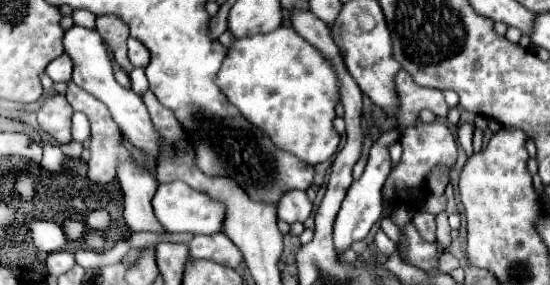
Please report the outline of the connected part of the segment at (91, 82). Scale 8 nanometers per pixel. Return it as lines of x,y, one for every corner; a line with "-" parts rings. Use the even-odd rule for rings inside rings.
72,26
70,30
66,30
64,34
64,48
66,48
66,54
74,60
74,74
72,74
72,80
74,84
78,84
80,88
84,88
86,92
94,94
98,100
102,100
112,118
116,120
116,124
120,126
122,134
136,146
140,148
142,152
150,154
152,158
158,158
158,134
150,122
150,114
142,102
142,98
138,94
134,94
132,90
126,90
122,88
116,80
114,80
114,72
112,72
112,60
104,48
104,42
100,38
100,34
96,30
86,30
82,26

